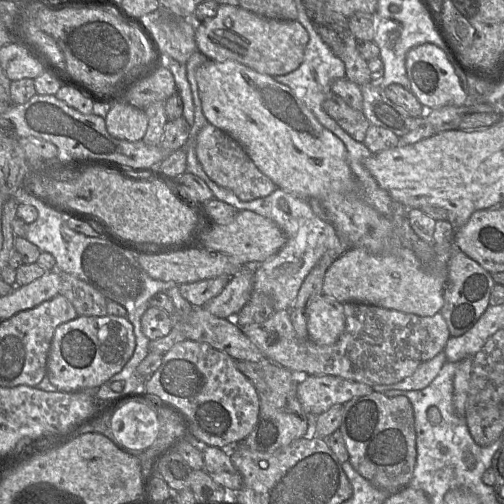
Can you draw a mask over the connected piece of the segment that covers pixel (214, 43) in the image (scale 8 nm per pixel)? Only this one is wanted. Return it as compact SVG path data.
M229 4L219 5L215 17L194 22L198 51L209 60L236 61L271 77L286 75L296 70L303 61L309 41L308 32L298 20L268 19Z

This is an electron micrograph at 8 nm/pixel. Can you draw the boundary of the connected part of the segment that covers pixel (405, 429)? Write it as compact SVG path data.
M372 392L364 397L351 399L344 405L339 431L343 436L352 467L374 487L390 495L408 487L417 461L417 447L414 410L406 396L389 397L383 393Z

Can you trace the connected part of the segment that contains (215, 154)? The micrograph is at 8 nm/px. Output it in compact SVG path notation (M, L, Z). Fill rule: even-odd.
M207 123L198 133L196 156L204 172L212 181L232 191L242 201L266 197L278 188L256 167L244 149L233 138L210 123Z

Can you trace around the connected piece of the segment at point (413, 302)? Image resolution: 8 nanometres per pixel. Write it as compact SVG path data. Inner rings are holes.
M404 246L390 253L373 254L354 247L336 259L328 268L322 293L340 303L361 303L421 317L439 312L444 304L445 280L427 272L415 253Z

